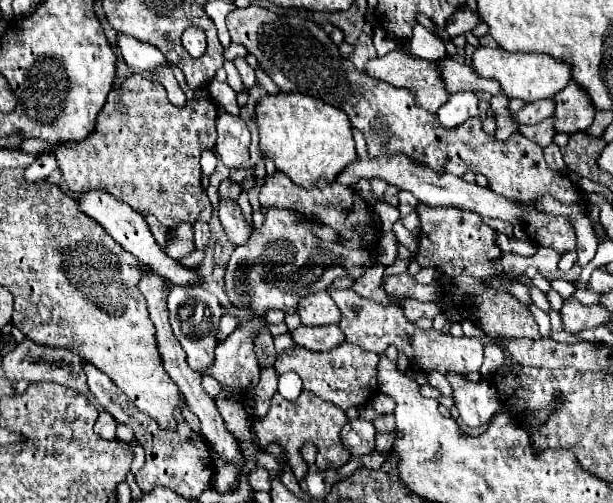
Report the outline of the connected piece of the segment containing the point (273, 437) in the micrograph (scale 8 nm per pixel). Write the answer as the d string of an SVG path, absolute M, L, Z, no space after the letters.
M275 392L273 400L271 400L271 410L267 412L265 418L261 418L255 424L255 434L261 442L261 448L265 448L269 442L279 442L285 448L289 466L295 474L297 480L303 480L307 474L307 464L301 460L299 456L299 448L303 446L303 442L313 442L317 446L317 468L319 470L329 470L329 468L341 468L343 464L349 462L351 452L347 448L343 448L341 442L341 428L343 424L347 424L347 414L341 408L335 408L335 404L327 404L325 400L319 400L319 396L311 394L311 392L301 392L301 396L295 402L285 400L279 392Z

